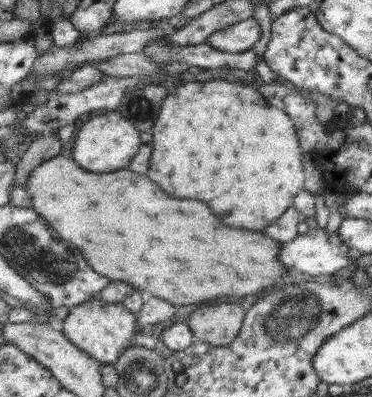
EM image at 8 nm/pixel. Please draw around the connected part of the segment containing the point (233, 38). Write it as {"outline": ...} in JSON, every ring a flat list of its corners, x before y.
{"outline":[[254,17,214,31,208,37,208,44,219,51,241,53,253,49,253,45,261,39,261,25]]}

